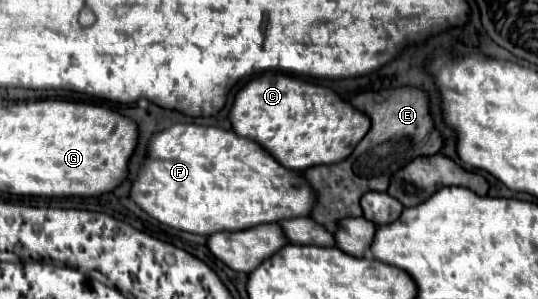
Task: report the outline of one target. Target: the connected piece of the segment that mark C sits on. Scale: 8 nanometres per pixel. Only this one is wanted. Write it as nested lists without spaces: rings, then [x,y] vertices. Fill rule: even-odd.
[[[272,70],[270,74],[264,72],[252,82],[248,82],[234,100],[230,110],[230,122],[238,136],[250,138],[266,148],[282,166],[290,170],[306,170],[318,164],[336,164],[342,162],[346,156],[352,154],[356,144],[366,136],[370,130],[370,118],[364,112],[358,112],[354,106],[344,102],[334,90],[318,84],[310,84],[306,80],[294,78],[284,72]]]

